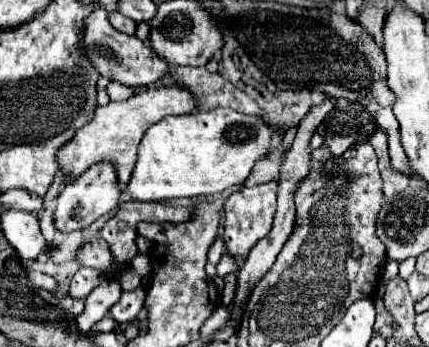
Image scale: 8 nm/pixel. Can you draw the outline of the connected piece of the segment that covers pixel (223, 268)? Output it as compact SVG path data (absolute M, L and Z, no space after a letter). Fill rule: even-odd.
M228 256L228 258L222 258L216 268L218 268L218 276L226 276L230 272L240 270L242 268L242 262L238 262L234 256Z

